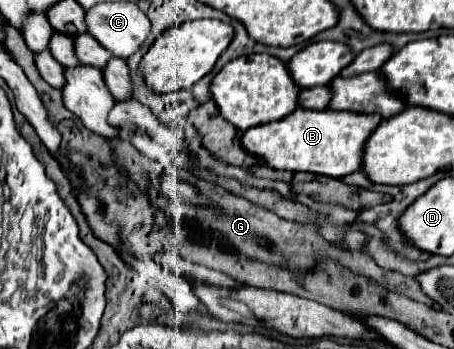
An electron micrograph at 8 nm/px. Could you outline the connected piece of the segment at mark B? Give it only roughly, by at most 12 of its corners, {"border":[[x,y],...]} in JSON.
{"border":[[298,108],[240,144],[266,166],[344,178],[378,114]]}

